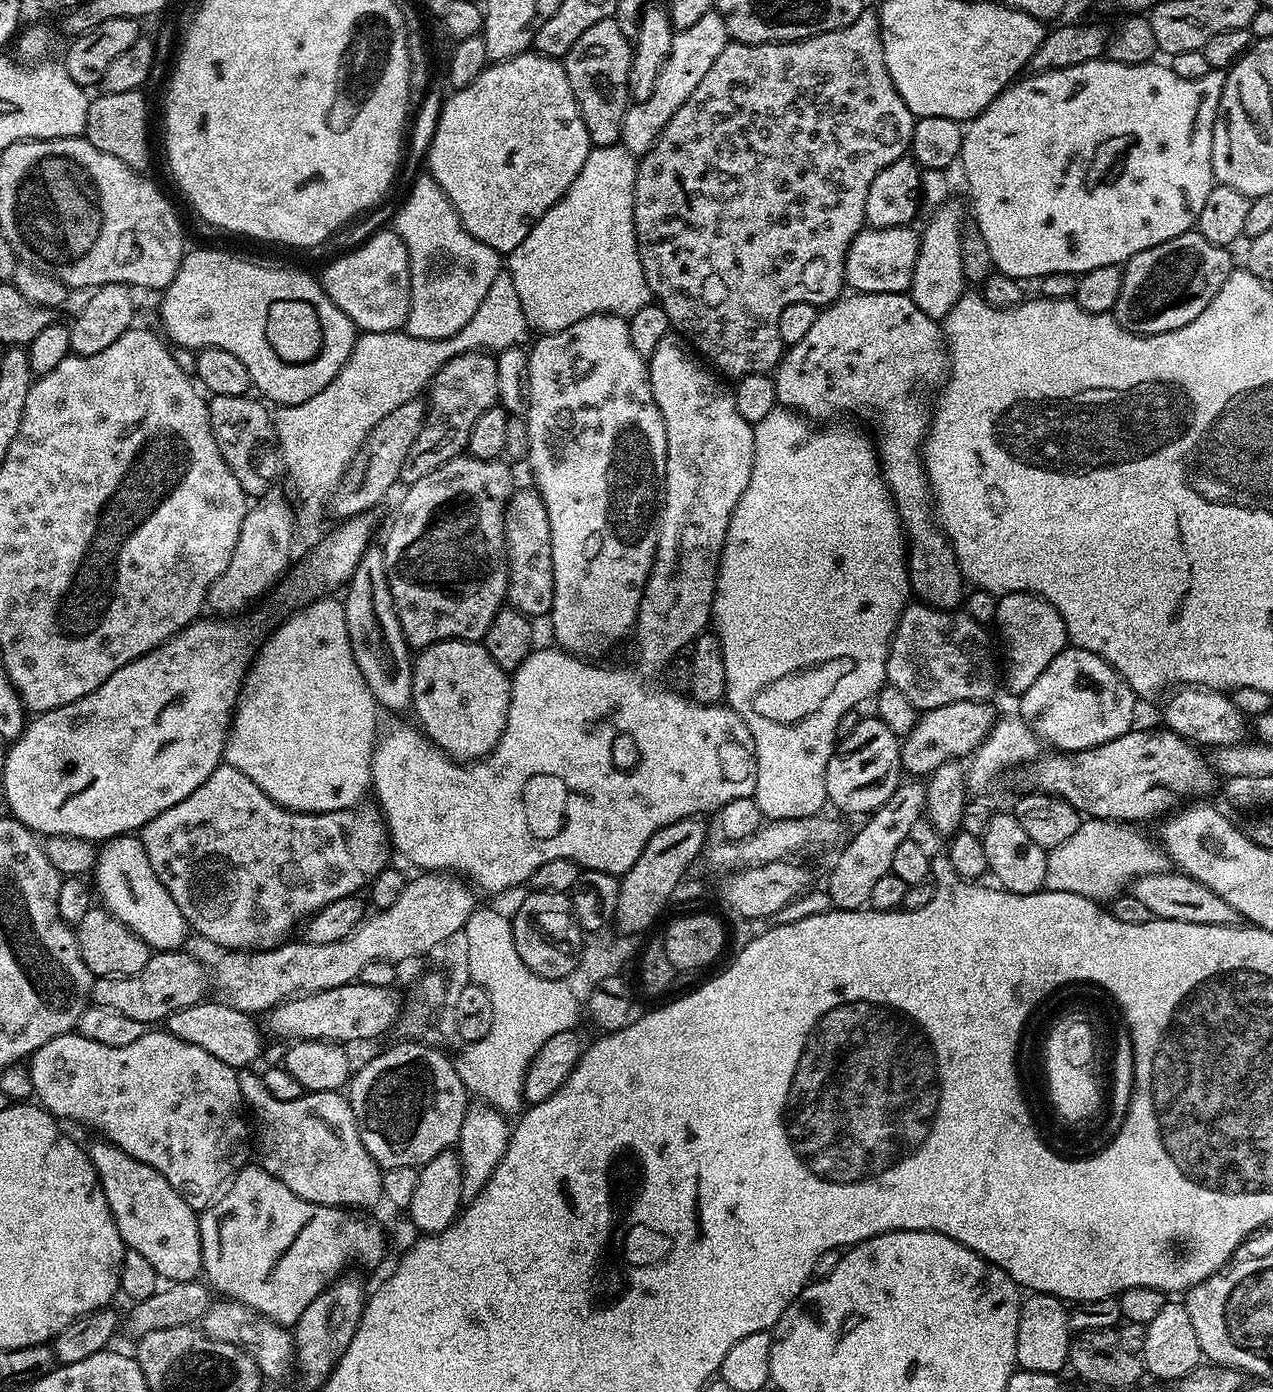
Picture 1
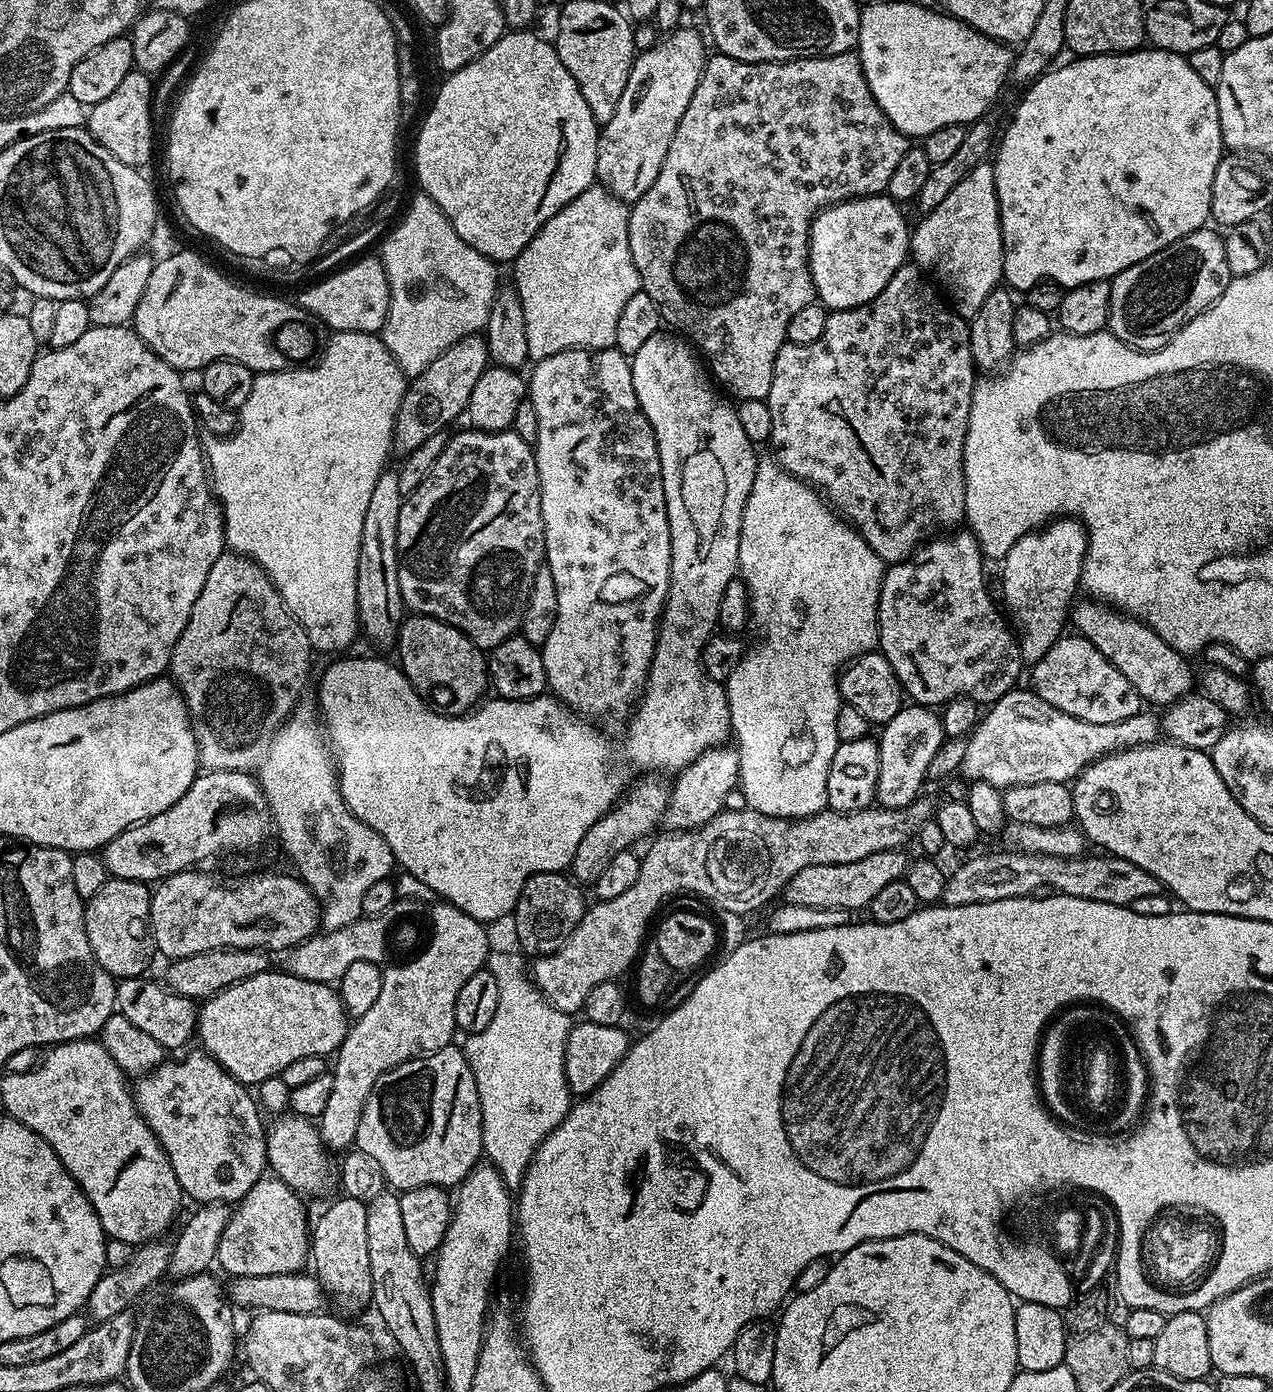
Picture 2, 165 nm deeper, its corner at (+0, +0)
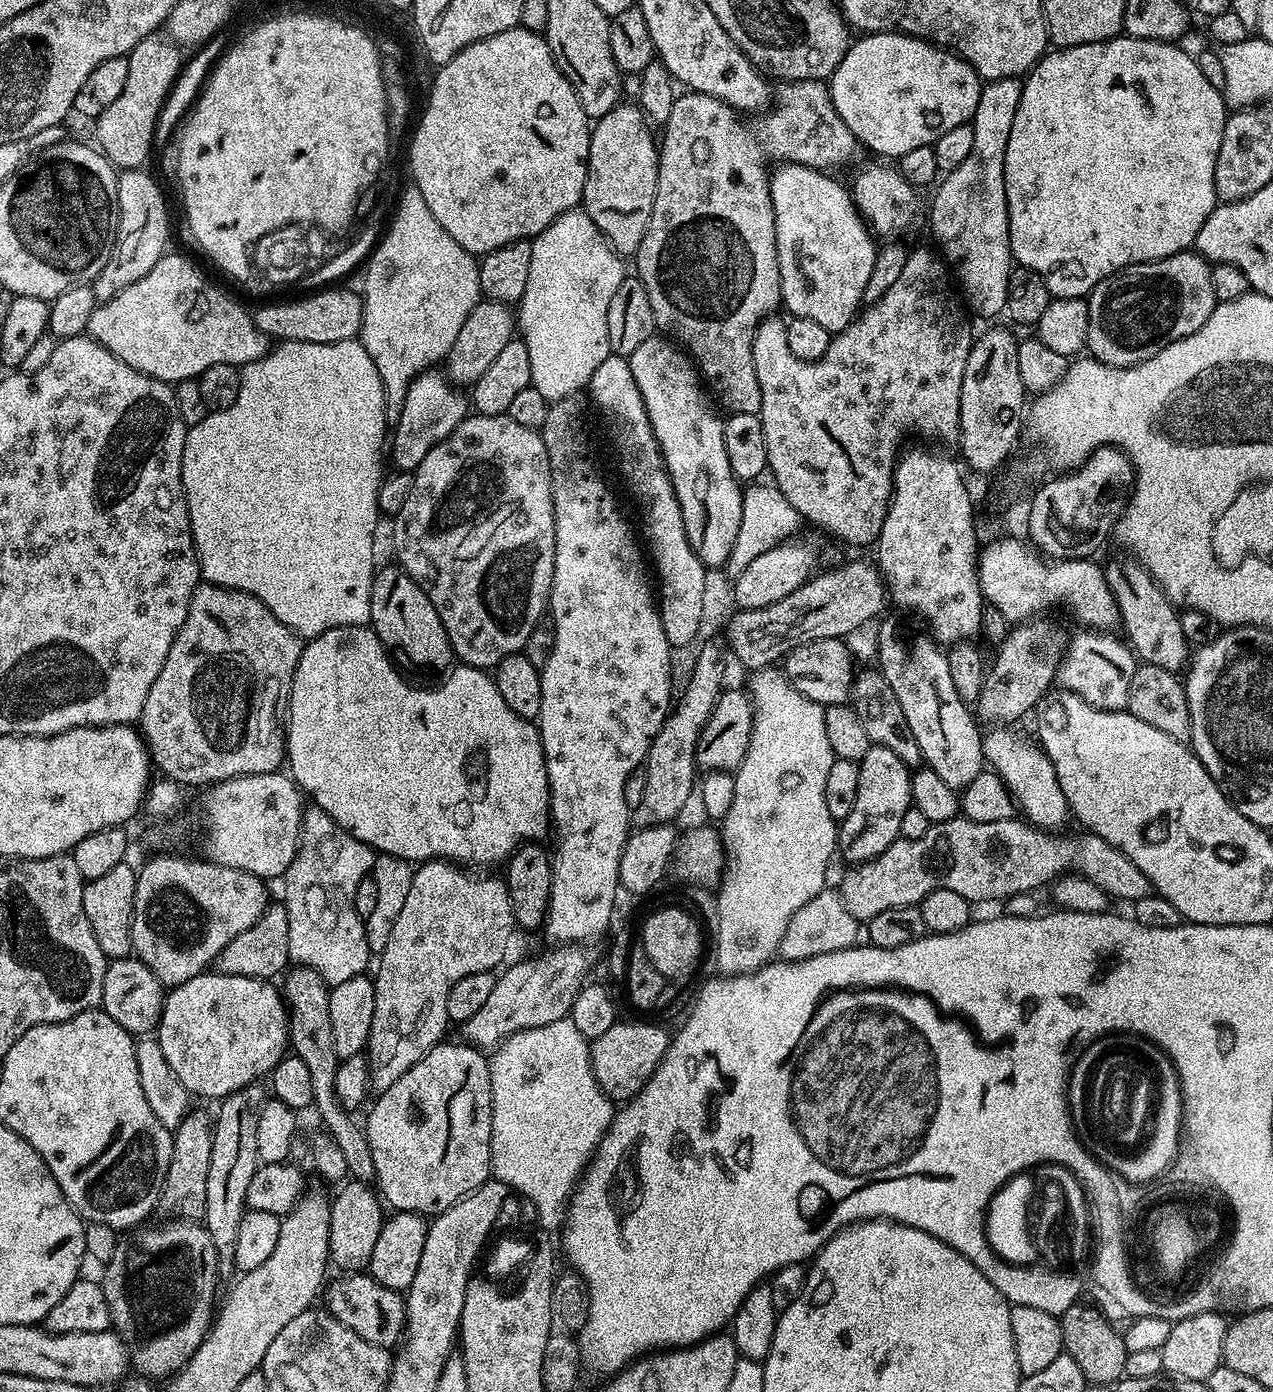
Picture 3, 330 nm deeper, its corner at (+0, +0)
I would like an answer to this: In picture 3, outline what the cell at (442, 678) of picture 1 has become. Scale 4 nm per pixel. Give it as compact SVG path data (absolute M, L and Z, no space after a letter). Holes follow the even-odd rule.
M399 566L384 568L372 577L370 594L370 627L384 647L388 649L393 661L401 669L421 668L424 672L440 672L451 669L454 664L450 638L438 618L438 610L426 598L426 594L404 573Z

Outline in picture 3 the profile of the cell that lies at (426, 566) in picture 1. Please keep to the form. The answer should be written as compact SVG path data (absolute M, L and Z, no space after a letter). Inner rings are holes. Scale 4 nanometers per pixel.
M469 414L445 440L435 444L422 458L422 462L411 473L412 485L410 494L406 494L406 502L402 510L391 521L392 548L396 551L395 563L404 569L404 573L430 598L434 610L438 610L438 618L442 618L442 626L450 638L453 657L460 664L469 664L472 668L485 670L495 669L507 656L515 656L523 649L531 632L545 619L550 608L552 595L552 579L554 578L554 554L556 553L556 535L554 534L554 498L552 497L552 475L550 474L550 458L546 454L546 442L537 429L522 426L509 416L482 416Z

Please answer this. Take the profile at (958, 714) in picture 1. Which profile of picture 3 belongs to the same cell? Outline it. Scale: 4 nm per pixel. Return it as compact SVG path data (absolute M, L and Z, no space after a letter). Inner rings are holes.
M873 744L858 762L858 795L854 810L838 824L838 852L845 865L855 866L873 860L900 836L902 818L912 807L912 772L901 758L886 746Z

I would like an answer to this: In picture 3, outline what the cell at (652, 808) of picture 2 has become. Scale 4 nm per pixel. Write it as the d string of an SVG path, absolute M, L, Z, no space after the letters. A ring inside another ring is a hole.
M704 644L696 661L692 664L692 673L688 676L688 685L684 693L679 693L678 699L673 703L668 717L664 720L662 730L654 738L648 751L648 759L642 768L644 780L648 789L640 796L640 805L635 805L630 820L636 828L649 828L659 824L672 824L675 816L688 804L688 799L693 799L694 789L698 784L698 765L696 751L698 738L710 718L716 705L716 699L725 691L724 684L724 656L723 647L716 644Z

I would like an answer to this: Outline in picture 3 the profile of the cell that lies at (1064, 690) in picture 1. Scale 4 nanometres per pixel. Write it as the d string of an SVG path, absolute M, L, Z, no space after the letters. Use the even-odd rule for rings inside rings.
M1080 630L1076 637L1067 641L1060 668L1056 672L1059 687L1078 694L1092 708L1107 712L1125 711L1130 702L1130 682L1138 667L1138 657L1121 637L1112 632Z

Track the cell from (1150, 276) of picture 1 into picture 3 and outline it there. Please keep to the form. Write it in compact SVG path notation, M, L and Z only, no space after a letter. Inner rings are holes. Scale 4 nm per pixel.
M1195 250L1170 254L1166 258L1151 260L1145 264L1126 266L1098 282L1086 299L1090 314L1087 351L1091 359L1115 368L1129 368L1132 364L1140 364L1146 358L1158 354L1158 350L1170 346L1170 342L1178 342L1178 338L1194 334L1194 330L1201 328L1206 318L1210 318L1218 303L1214 294L1212 264Z

